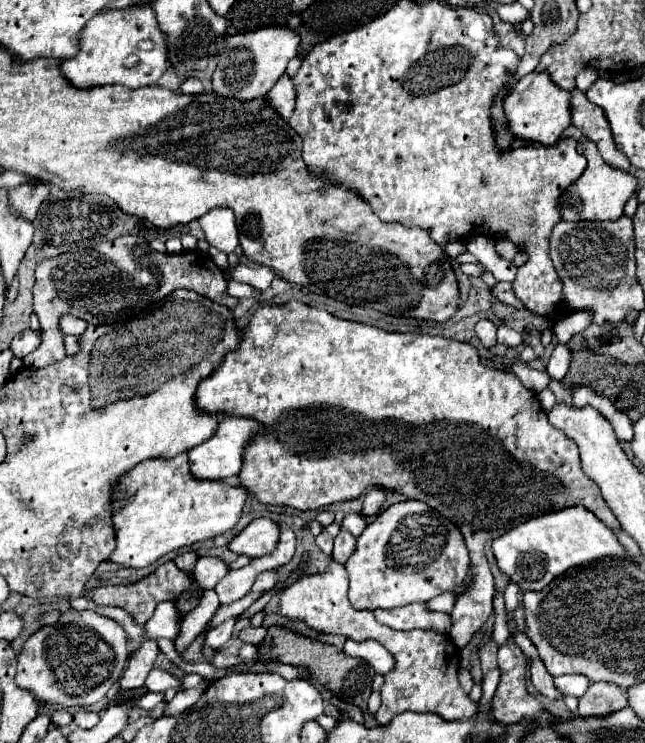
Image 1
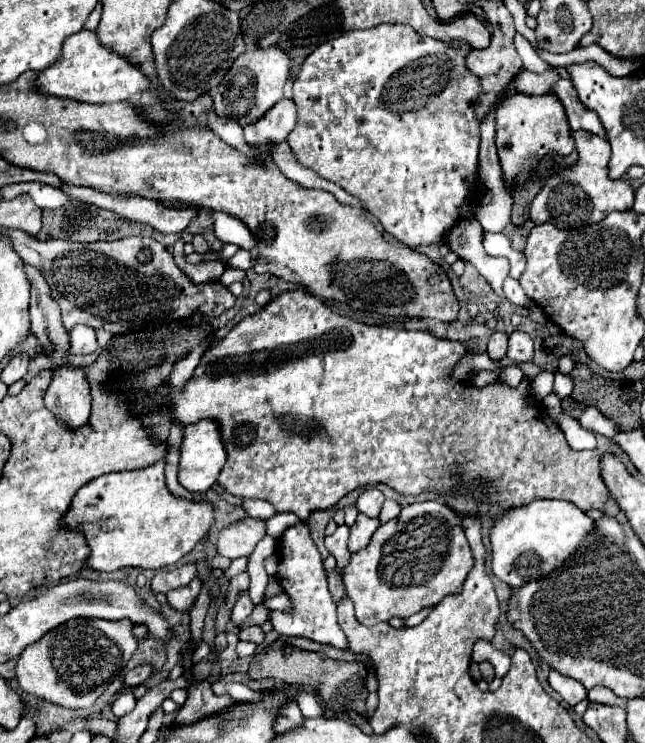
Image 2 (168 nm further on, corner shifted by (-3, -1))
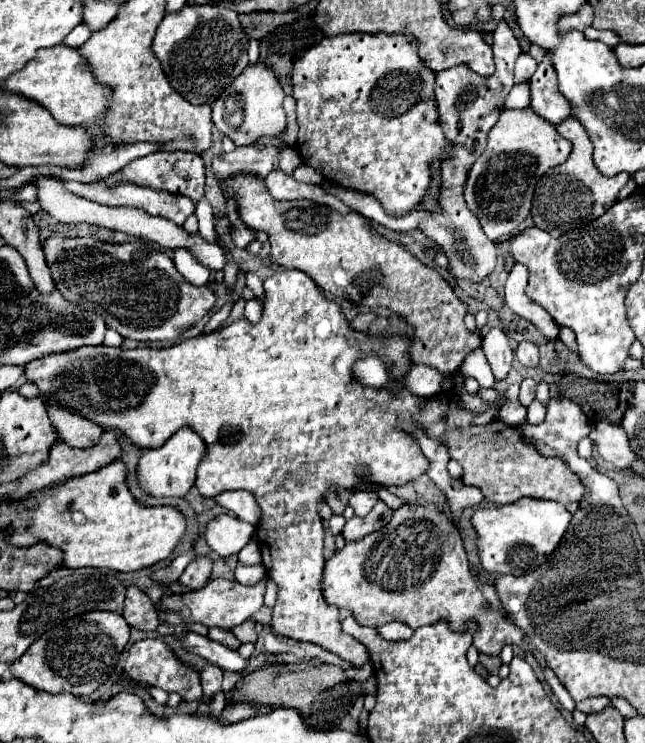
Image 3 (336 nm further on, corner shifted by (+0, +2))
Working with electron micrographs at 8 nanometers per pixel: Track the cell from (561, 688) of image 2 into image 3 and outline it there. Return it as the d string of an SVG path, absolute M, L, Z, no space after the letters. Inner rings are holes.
M593 697L593 699L585 699L583 703L577 703L577 709L587 713L587 715L599 713L599 711L603 711L607 707L611 707L611 699L609 697Z

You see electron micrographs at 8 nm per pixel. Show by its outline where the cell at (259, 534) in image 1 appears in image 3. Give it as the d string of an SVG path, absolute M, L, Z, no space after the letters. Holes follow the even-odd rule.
M217 515L207 523L203 535L215 553L227 557L239 553L253 539L253 533L255 527L251 523L229 515Z

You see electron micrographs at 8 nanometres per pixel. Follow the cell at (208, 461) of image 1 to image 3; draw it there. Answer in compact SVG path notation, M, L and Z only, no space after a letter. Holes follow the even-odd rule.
M191 429L177 431L161 449L149 449L143 451L137 463L137 481L141 485L141 491L151 497L185 497L187 491L195 485L195 471L205 455L205 445Z

